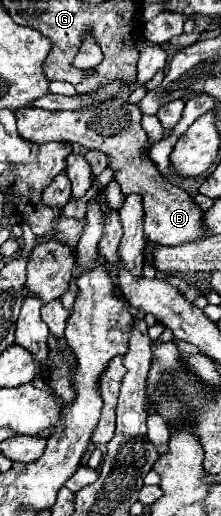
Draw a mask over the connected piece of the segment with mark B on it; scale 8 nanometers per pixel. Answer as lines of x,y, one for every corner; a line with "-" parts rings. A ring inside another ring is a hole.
131,88
123,94
105,100
103,104
93,104
83,110
61,110
49,112
39,108
23,108
17,110
17,132
21,132
23,140
45,144
47,136
51,140
65,140
71,144
81,144
85,148
95,148
111,156
111,168
117,170
115,180
121,184
125,196
137,192
143,196
145,206
145,236
157,244
173,246
173,244
187,244
193,240
203,240
205,228
201,228
203,210
199,204
179,186
167,182
157,172
155,164
149,158
141,158
141,148
147,142
147,134
141,128
141,112
137,106
127,102

